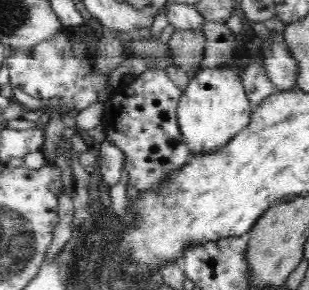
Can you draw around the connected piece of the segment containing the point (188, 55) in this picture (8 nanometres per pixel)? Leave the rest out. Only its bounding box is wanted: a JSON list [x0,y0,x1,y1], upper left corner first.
[168,30,205,76]

